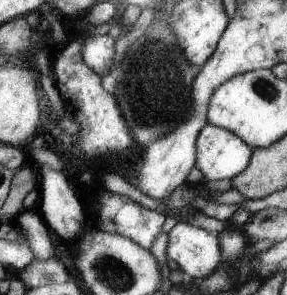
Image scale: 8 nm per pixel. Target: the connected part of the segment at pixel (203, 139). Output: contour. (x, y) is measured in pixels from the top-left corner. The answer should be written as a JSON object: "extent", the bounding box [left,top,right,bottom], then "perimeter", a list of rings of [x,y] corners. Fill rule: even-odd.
{"extent":[197,123,253,180],"perimeter":[[[208,123],[197,140],[197,168],[205,180],[232,179],[248,168],[253,149],[233,131]]]}

